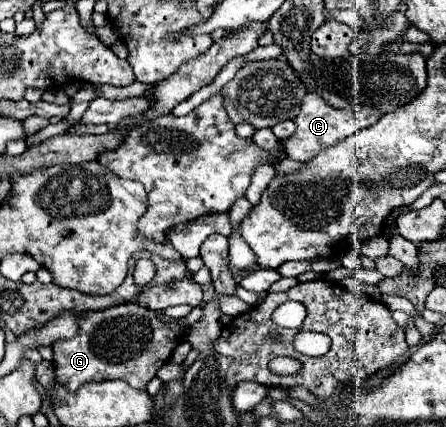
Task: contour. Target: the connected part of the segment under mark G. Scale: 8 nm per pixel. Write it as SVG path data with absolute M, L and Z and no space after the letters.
M119 304L107 310L87 312L87 316L83 316L79 322L79 332L75 338L59 340L53 344L55 378L57 382L61 382L63 386L71 390L77 390L85 382L101 382L101 380L113 380L113 378L125 380L129 386L137 390L145 390L147 382L155 378L155 372L171 358L177 344L185 338L185 330L187 326L183 326L181 322L175 322L175 324L163 322L153 310L141 308L137 304Z

